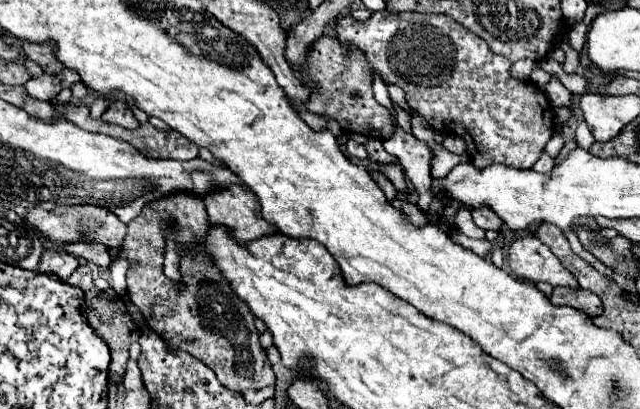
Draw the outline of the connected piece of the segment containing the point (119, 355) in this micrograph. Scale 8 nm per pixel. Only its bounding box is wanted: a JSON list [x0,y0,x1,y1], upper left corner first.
[67,265,139,385]

